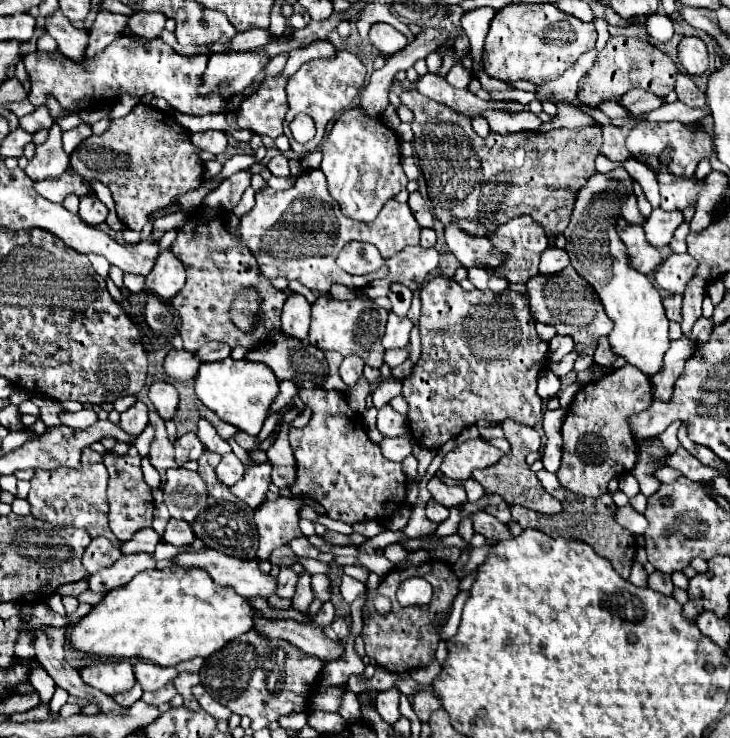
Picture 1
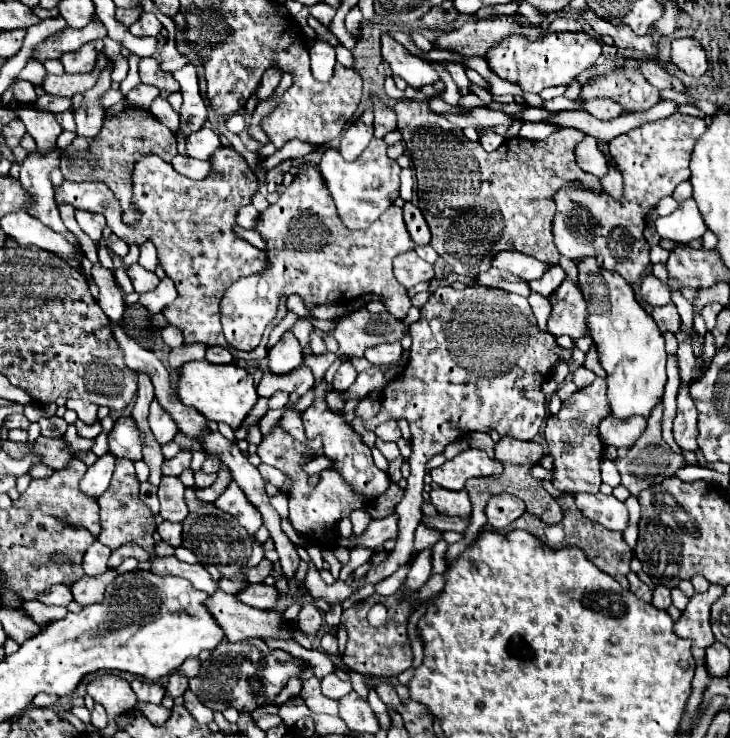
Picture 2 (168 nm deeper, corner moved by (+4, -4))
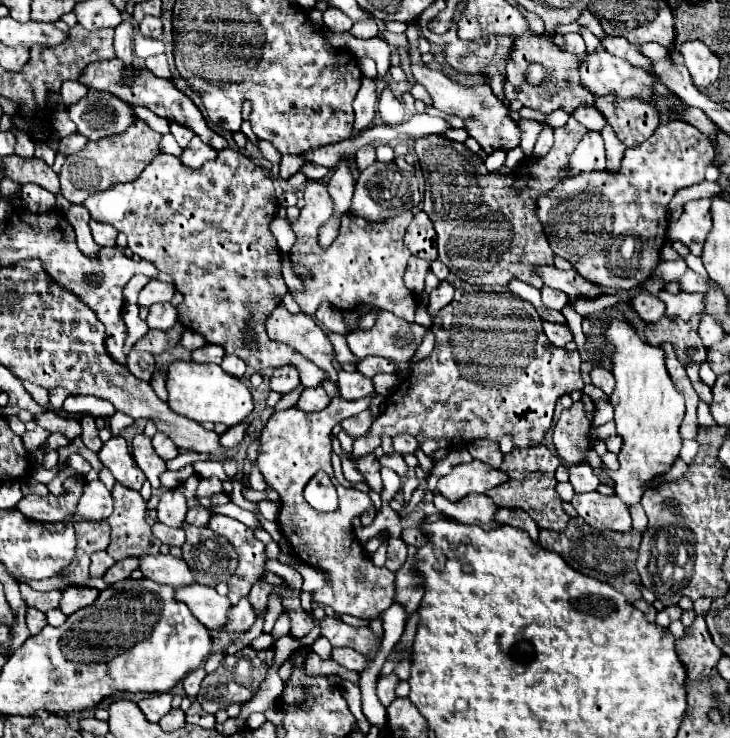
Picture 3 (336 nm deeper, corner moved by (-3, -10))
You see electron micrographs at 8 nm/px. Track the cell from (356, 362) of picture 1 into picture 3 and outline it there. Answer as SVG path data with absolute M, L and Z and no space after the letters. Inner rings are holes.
M358 370L354 372L338 372L338 386L340 386L340 396L346 400L356 400L362 396L368 396L374 392L372 380L362 376Z

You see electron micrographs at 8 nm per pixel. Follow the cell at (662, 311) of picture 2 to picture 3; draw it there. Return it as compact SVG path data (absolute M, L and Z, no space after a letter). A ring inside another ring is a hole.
M662 318L654 324L648 324L646 342L650 342L652 346L660 346L662 342L674 344L676 356L684 364L690 360L696 360L696 362L706 360L706 346L698 336L698 318L690 322Z

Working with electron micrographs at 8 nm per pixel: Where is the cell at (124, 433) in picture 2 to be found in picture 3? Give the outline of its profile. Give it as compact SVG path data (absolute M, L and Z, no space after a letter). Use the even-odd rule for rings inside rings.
M112 436L108 442L104 442L102 450L98 452L98 458L106 468L110 468L110 472L120 484L140 490L140 486L146 482L144 472L134 464L134 458L128 450L128 442L122 436Z

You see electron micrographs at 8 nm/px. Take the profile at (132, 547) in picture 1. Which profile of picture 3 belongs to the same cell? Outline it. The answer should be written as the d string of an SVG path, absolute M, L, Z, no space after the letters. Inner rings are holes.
M138 558L120 560L120 562L116 562L116 564L110 568L110 572L106 572L104 580L106 580L108 584L114 584L114 582L118 582L118 580L128 578L128 576L132 574L132 570L136 570L136 568L138 568Z

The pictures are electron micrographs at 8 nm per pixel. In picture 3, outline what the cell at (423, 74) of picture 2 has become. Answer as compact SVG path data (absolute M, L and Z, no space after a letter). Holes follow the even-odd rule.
M418 49L410 54L410 68L412 68L412 76L416 78L418 84L422 84L428 94L434 100L434 106L442 112L454 112L462 118L470 118L470 122L466 122L468 134L472 138L476 138L480 142L480 146L490 154L496 148L504 148L504 150L512 150L520 144L520 134L518 134L518 126L516 122L506 114L506 106L502 104L502 100L498 100L488 84L480 84L480 86L462 86L458 82L452 82L446 74L438 72L438 70L430 70L424 62Z

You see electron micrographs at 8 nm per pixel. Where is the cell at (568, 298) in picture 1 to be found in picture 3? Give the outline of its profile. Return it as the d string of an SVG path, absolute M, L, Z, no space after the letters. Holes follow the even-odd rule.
M544 322L544 334L548 336L548 340L554 344L554 346L566 346L570 340L572 340L572 332L570 332L570 326L568 324L552 324L552 322Z

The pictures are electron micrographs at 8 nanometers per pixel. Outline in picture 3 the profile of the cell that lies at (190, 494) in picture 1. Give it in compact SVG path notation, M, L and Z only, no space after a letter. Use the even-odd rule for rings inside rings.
M180 488L168 490L162 494L160 504L158 504L158 520L168 526L182 526L186 520L188 504Z

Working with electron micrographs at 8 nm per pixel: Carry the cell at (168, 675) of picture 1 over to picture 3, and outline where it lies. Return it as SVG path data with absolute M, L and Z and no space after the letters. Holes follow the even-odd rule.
M166 692L166 694L158 694L158 696L146 696L144 700L138 702L138 706L150 722L158 722L164 714L170 712L170 708L172 708L170 702L172 702L172 694Z

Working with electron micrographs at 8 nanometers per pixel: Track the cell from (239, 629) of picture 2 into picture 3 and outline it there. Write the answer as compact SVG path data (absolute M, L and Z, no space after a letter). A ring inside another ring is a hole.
M194 584L186 588L176 590L176 600L188 604L188 608L194 612L194 616L210 630L210 632L222 632L226 626L226 616L232 608L228 596L220 596L214 588Z

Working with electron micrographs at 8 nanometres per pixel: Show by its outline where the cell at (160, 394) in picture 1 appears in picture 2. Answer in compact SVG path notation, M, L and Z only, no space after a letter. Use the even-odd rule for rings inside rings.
M157 400L151 402L151 414L149 414L149 426L153 430L153 436L157 438L159 444L169 444L175 434L177 434L177 426L171 420L171 416L165 414L165 410L159 406Z

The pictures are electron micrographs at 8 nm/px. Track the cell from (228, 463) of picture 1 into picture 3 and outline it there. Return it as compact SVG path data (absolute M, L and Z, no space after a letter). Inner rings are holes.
M196 506L196 508L190 508L190 510L188 510L186 522L190 522L190 524L196 524L196 526L204 526L204 524L208 524L210 516L212 516L212 510L210 510L210 508Z

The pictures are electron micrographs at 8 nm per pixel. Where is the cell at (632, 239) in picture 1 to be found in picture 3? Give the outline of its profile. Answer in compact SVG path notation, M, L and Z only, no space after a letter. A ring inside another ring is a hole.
M670 120L666 124L662 122L654 130L654 136L638 146L626 148L618 176L568 176L568 180L562 180L554 190L538 198L538 218L546 228L550 248L556 256L566 258L580 276L594 284L612 288L634 288L642 284L660 262L660 248L666 242L668 204L672 196L680 188L702 182L710 160L714 160L714 146L706 134L684 120Z

